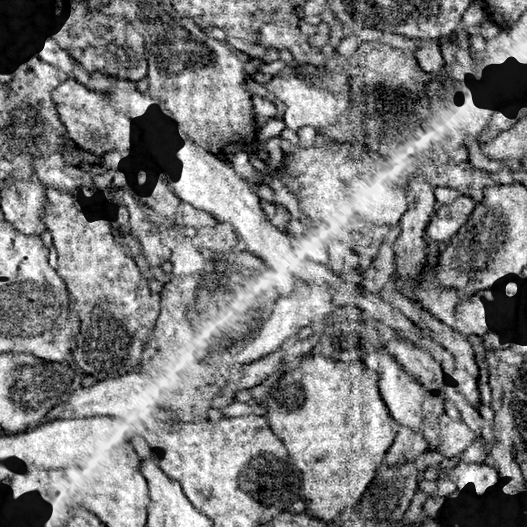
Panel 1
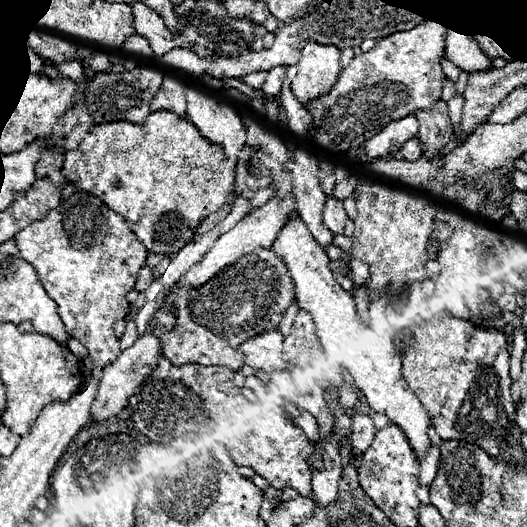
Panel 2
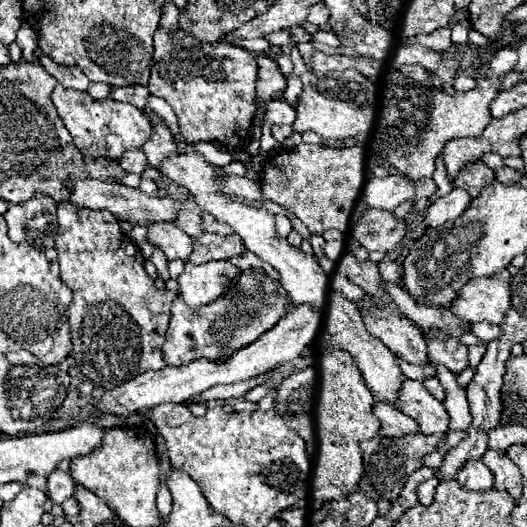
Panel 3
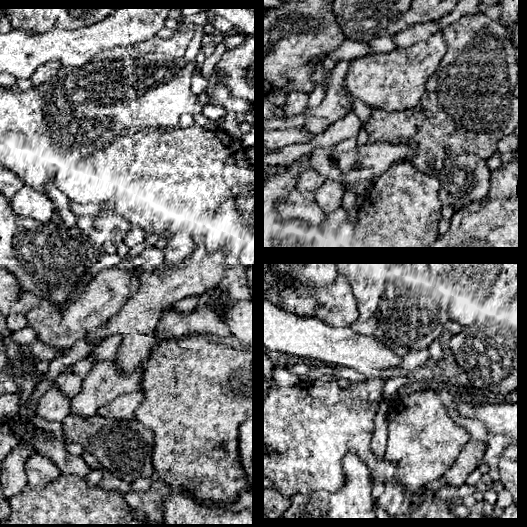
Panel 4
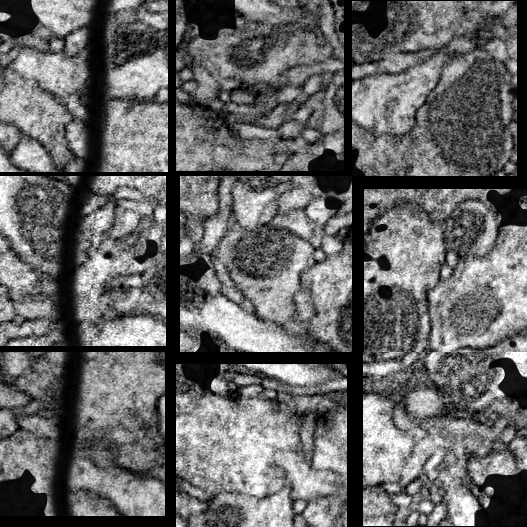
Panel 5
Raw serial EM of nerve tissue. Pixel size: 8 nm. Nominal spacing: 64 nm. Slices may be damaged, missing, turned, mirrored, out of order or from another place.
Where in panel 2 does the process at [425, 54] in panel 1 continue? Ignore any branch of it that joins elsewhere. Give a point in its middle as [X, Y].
[520, 202]

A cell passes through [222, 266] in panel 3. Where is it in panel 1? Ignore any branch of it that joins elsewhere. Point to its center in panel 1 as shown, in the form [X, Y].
[185, 259]

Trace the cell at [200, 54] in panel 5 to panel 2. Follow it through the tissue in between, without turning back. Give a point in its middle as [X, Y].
[463, 375]

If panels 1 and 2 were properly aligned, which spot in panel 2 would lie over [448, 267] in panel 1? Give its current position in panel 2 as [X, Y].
[343, 129]

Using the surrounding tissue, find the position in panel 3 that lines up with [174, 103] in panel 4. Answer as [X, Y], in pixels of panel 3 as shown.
[326, 117]

